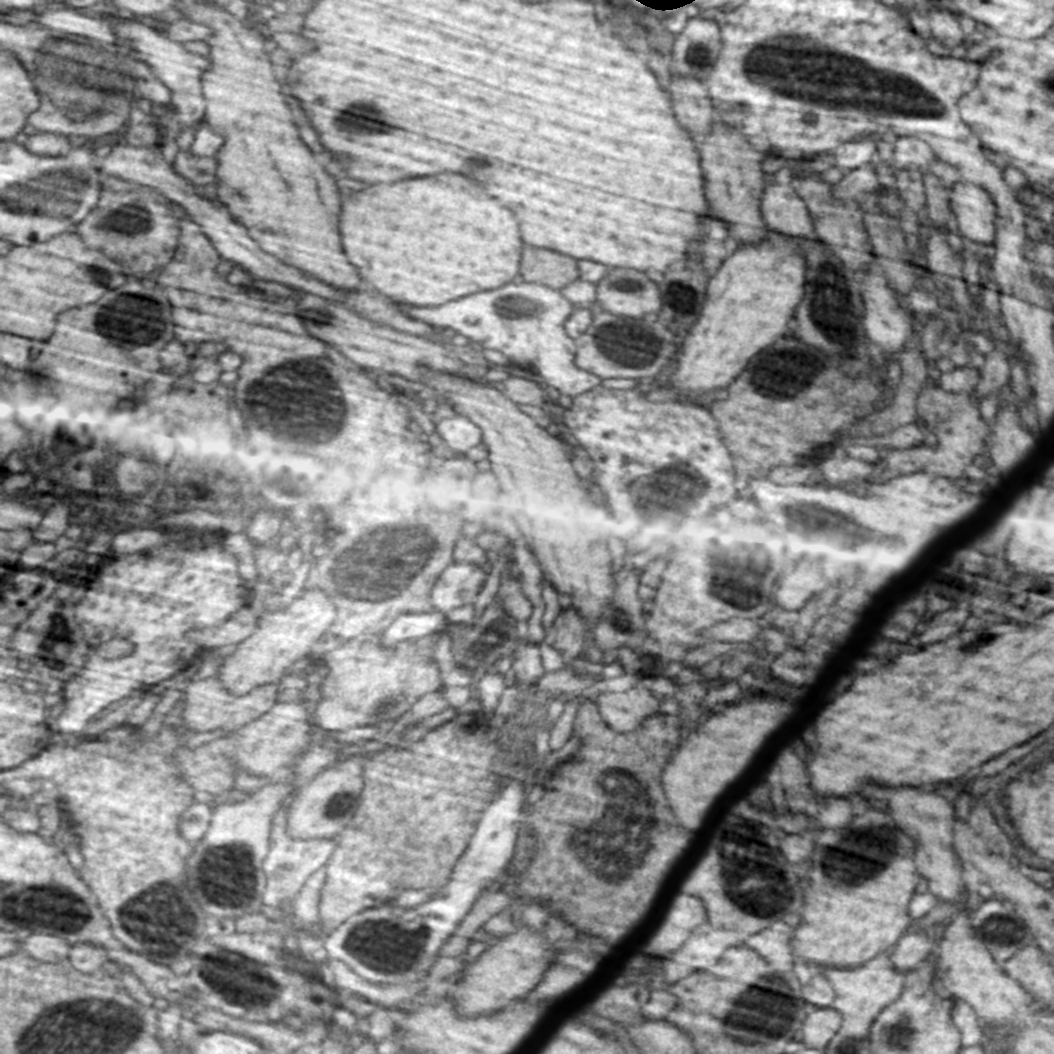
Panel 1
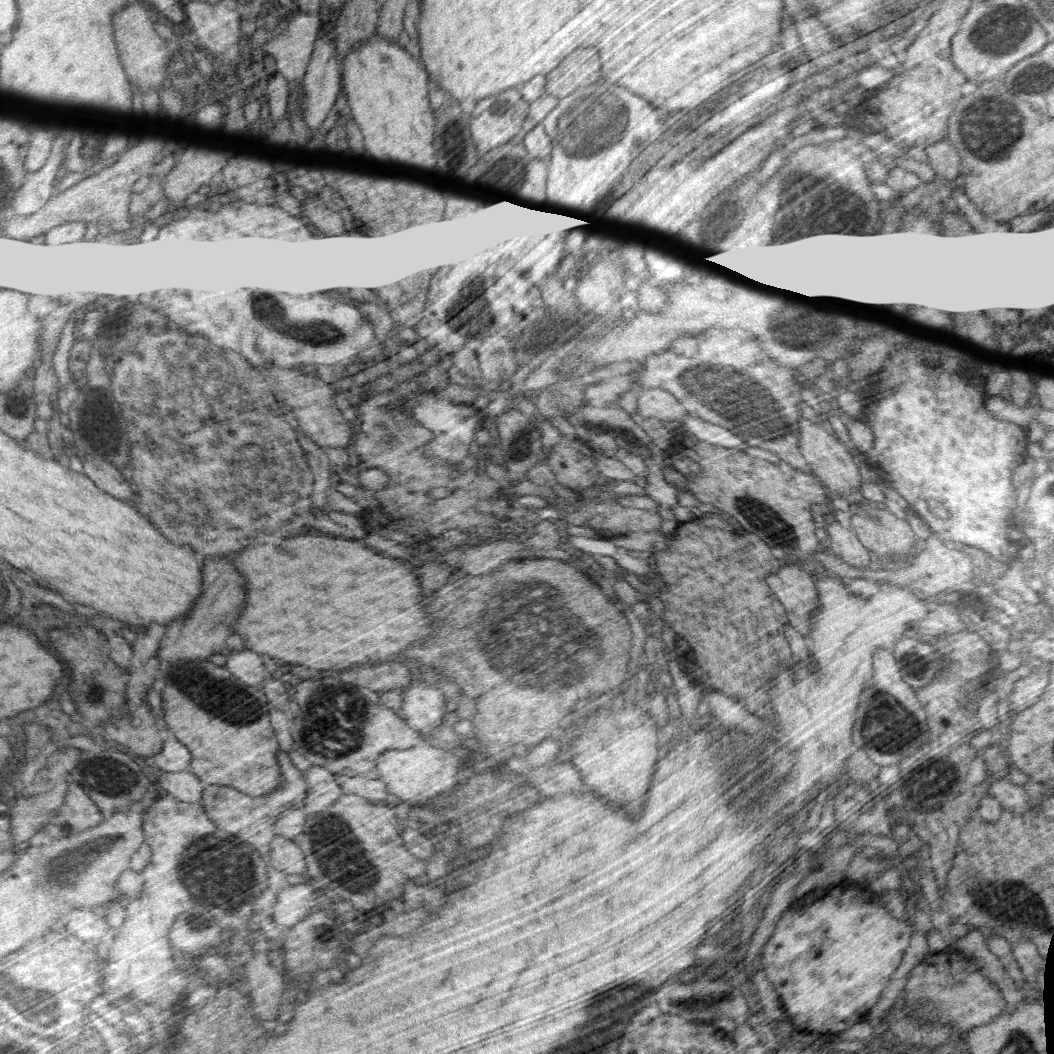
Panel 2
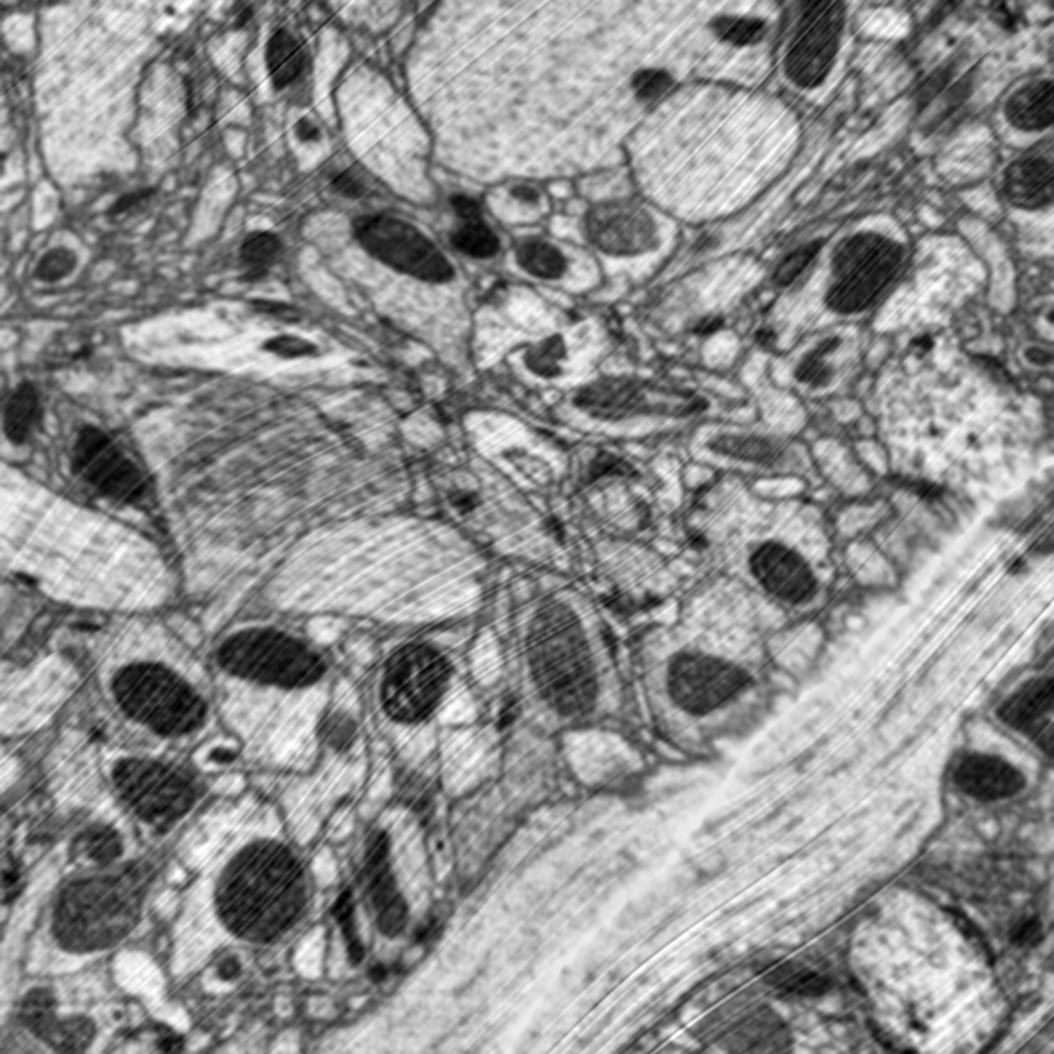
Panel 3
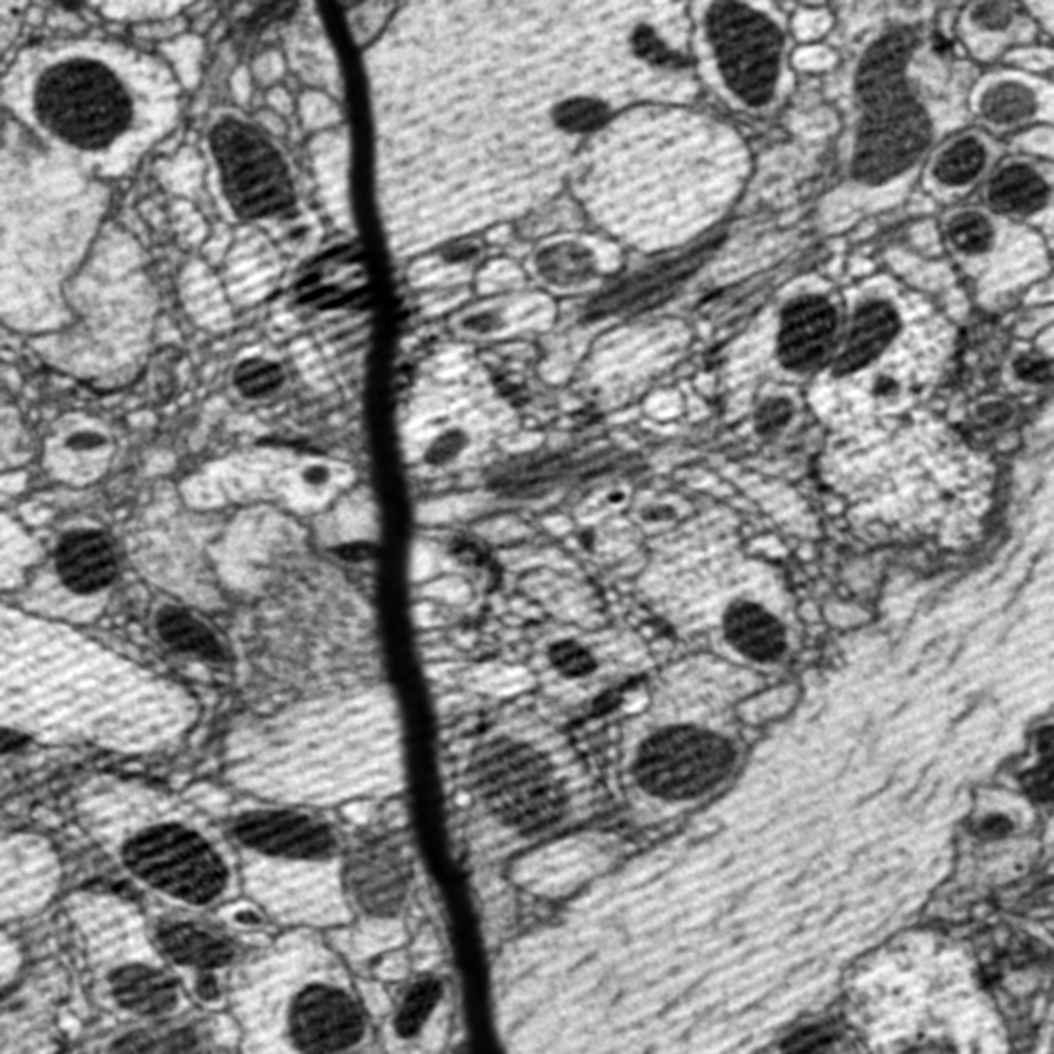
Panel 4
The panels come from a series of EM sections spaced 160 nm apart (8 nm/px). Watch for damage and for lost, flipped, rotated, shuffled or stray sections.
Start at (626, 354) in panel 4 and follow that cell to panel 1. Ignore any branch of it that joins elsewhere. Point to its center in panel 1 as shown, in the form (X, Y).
(373, 346)

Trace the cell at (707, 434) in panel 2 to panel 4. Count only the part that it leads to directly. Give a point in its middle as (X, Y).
(765, 546)

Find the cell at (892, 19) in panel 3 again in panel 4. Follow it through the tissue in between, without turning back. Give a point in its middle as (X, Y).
(814, 58)

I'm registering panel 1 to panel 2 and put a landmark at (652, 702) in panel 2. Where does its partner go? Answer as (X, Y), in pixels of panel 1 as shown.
(522, 912)

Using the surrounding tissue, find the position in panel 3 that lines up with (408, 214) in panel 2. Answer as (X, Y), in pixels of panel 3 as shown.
(446, 314)

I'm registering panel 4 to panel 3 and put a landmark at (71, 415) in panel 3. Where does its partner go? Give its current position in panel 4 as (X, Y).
(143, 572)

